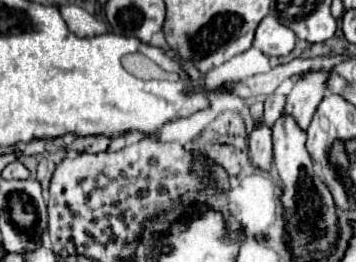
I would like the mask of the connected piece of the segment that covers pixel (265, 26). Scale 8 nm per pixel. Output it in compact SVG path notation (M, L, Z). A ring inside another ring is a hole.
M265 16L255 32L253 46L267 56L289 56L295 48L295 32L283 26L275 16Z

